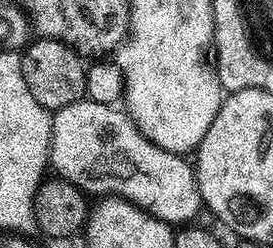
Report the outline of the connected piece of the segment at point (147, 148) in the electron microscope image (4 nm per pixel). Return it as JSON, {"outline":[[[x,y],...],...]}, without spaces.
{"outline":[[[85,98],[55,111],[51,117],[51,169],[55,169],[57,177],[81,188],[87,195],[123,198],[162,222],[186,224],[193,221],[193,217],[203,209],[193,165],[183,155],[169,153],[152,143],[150,138],[140,132],[133,119],[123,109],[120,111],[118,108]]]}

